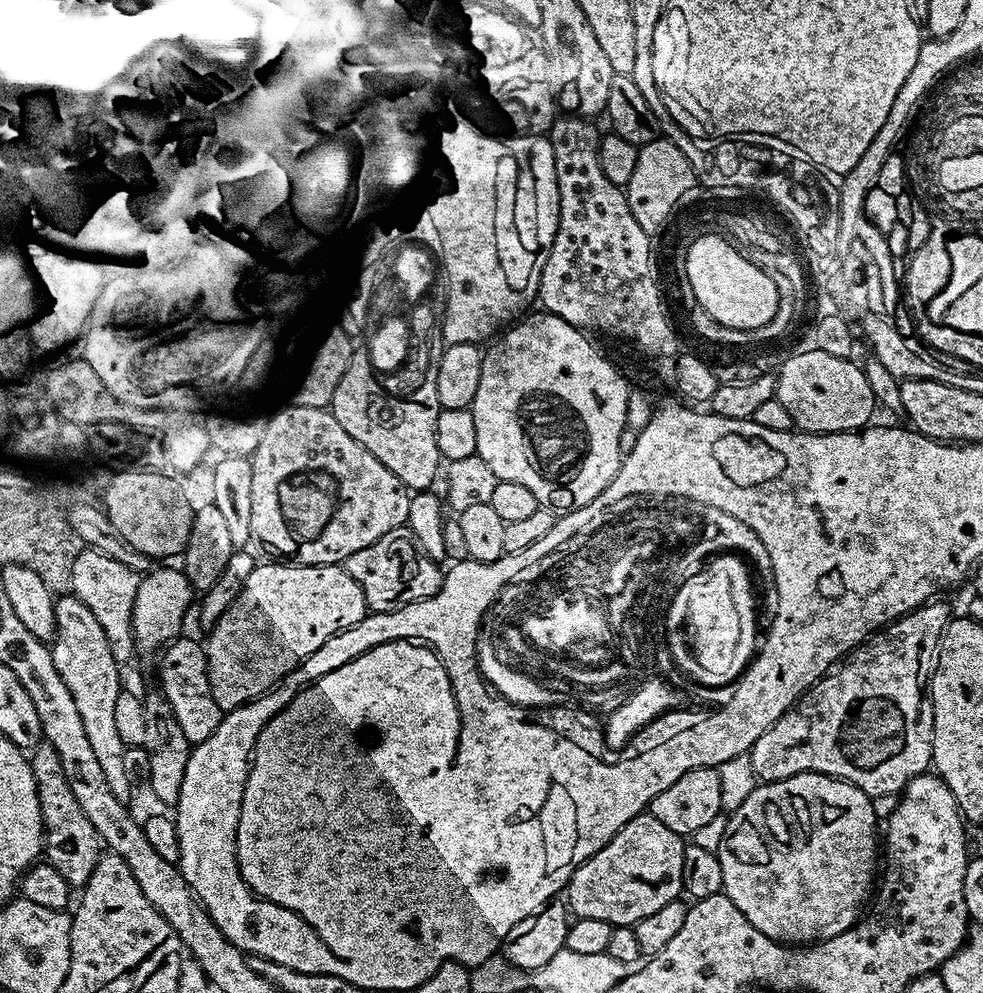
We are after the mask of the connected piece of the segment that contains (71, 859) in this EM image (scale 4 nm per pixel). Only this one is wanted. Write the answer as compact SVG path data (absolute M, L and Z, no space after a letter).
M41 742L31 749L30 763L44 823L43 855L47 863L52 864L54 870L58 870L58 874L66 880L72 890L83 889L90 874L94 874L94 866L98 866L102 855L100 836L70 791L70 782L66 782L66 773L62 771L58 750L54 750L54 746L47 742Z

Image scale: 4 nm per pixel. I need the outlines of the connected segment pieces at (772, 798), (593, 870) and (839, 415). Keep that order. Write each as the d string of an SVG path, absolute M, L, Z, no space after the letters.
M803 772L802 774L794 774L790 778L757 783L750 798L746 798L746 802L742 802L742 806L738 806L738 810L734 810L728 816L728 825L718 851L722 862L723 895L728 896L730 902L734 902L734 906L738 906L738 910L742 910L742 914L746 914L750 926L762 930L762 934L766 934L766 938L778 940L781 944L807 946L821 940L834 938L856 923L873 891L874 877L878 872L876 823L878 823L878 817L872 805L872 797L867 796L859 786L851 784L849 780L839 780L837 776L827 776L821 772Z
M647 810L630 818L598 854L572 871L566 889L569 913L576 918L602 918L613 926L635 926L642 918L662 910L666 902L681 899L685 843L685 837L674 834Z
M815 346L809 352L796 352L775 373L776 395L774 399L786 406L793 425L801 432L858 432L869 423L872 411L878 405L874 390L870 390L870 382L866 382L863 367L855 359L834 358L834 354L826 354Z

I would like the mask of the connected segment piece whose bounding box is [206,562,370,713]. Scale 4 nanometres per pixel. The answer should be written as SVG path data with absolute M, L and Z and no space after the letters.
M276 562L280 564L263 564L257 563L256 569L250 574L250 578L246 582L246 586L238 594L238 598L230 606L230 610L226 612L215 625L206 638L206 655L208 657L208 677L210 678L210 694L214 694L214 702L218 702L221 713L233 712L236 708L241 708L243 704L248 704L252 700L257 700L259 696L265 692L272 691L284 677L289 676L298 665L306 658L310 658L310 654L314 654L314 650L318 650L318 646L330 642L330 638L334 638L334 634L338 634L342 630L350 630L350 626L358 626L358 622L362 622L362 618L367 616L370 609L366 602L366 594L362 594L362 586L358 586L358 582L354 582L354 578L350 578L350 574L341 565L338 564L294 564L291 562Z

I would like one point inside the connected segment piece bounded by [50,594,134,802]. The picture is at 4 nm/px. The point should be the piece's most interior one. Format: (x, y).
(81, 654)

